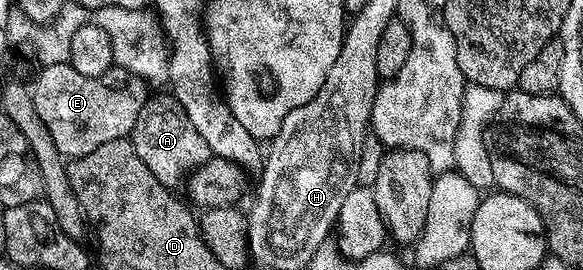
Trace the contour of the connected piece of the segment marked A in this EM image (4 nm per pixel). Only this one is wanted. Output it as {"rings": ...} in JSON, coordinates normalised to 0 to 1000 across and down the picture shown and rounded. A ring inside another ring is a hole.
{"rings":[[[295,352],[257,356],[238,411],[238,441],[232,441],[225,519],[232,544],[232,574],[238,574],[245,604],[252,604],[252,633],[259,633],[259,648],[266,648],[266,663],[273,663],[273,678],[286,693],[309,689],[321,648],[348,604],[355,604],[362,574],[348,500],[334,485],[328,441],[321,441],[321,411]]]}

